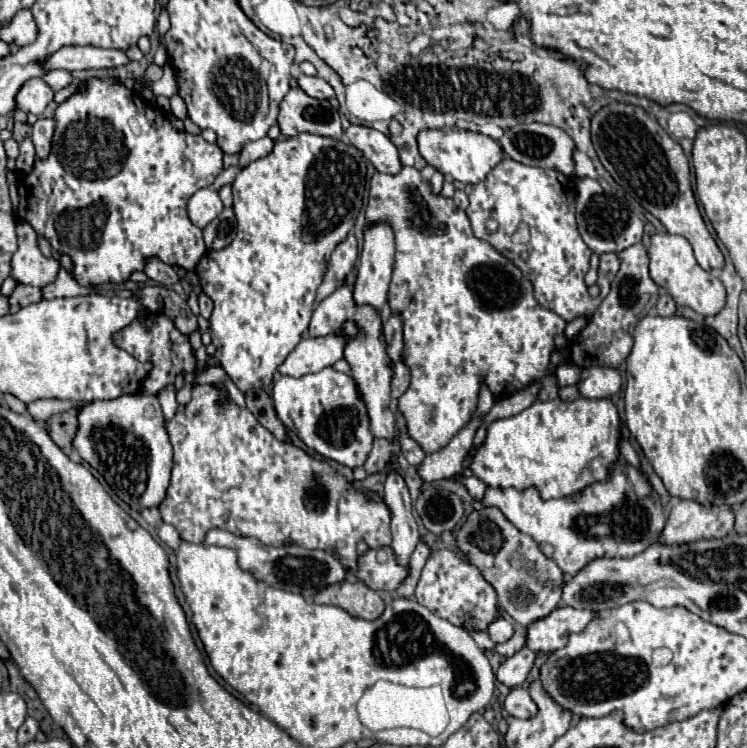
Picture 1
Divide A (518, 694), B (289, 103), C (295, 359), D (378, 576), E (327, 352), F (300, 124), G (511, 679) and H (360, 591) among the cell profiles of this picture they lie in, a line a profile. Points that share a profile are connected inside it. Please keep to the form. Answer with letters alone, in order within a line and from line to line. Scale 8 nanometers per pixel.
A
B F
C E
D
G
H

